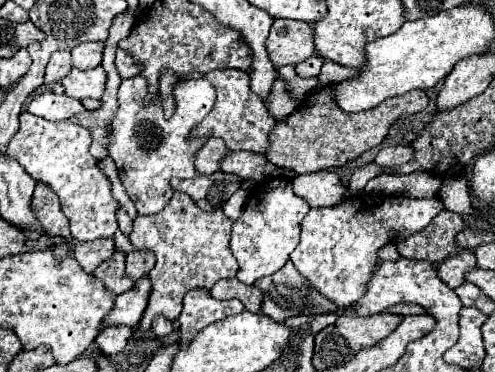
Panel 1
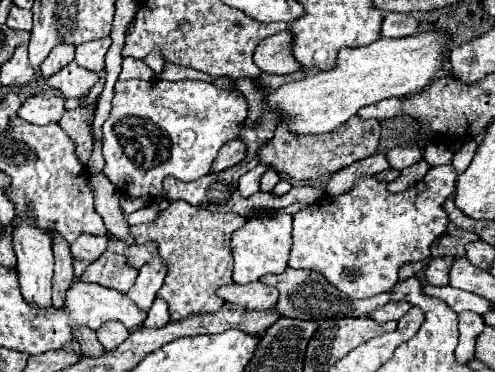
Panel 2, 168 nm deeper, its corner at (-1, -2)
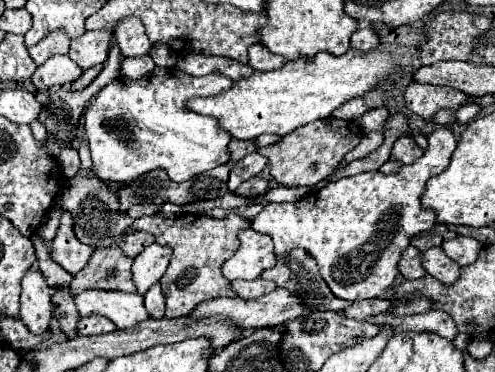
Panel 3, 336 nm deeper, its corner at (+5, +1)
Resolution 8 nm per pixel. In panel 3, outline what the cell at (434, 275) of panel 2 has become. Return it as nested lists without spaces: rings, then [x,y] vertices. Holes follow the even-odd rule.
[[[408,246],[406,252],[402,254],[400,262],[398,262],[398,272],[406,278],[406,280],[416,280],[416,278],[422,278],[426,276],[426,272],[422,270],[422,262],[420,262],[420,256],[422,252],[414,246]]]

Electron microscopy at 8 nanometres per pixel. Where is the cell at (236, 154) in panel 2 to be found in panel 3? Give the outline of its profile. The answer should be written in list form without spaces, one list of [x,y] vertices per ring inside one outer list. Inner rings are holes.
[[[232,140],[230,142],[230,162],[244,158],[246,154],[256,152],[256,142],[254,140]]]

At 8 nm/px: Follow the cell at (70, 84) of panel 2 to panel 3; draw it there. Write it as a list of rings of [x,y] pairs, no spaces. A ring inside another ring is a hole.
[[[50,56],[32,74],[32,84],[38,90],[48,90],[52,86],[68,86],[82,74],[82,68],[74,64],[68,56]]]

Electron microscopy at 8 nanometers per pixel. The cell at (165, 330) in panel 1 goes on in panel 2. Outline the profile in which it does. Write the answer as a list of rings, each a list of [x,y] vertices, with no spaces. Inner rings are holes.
[[[156,299],[154,305],[152,305],[150,311],[148,311],[148,317],[146,317],[146,321],[144,321],[144,327],[160,329],[160,327],[164,327],[168,321],[170,321],[168,305],[166,305],[162,299]]]

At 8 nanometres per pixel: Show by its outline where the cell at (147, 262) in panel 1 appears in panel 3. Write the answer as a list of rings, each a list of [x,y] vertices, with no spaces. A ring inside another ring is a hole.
[[[130,230],[128,236],[120,242],[120,248],[126,256],[136,258],[148,244],[154,242],[154,236],[150,232],[138,232],[138,230]]]

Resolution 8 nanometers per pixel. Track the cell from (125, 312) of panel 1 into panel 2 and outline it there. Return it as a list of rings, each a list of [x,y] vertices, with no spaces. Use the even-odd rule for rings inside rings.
[[[160,257],[152,259],[138,271],[138,279],[126,295],[136,303],[136,307],[140,311],[148,313],[148,309],[152,307],[152,303],[156,299],[158,289],[162,287],[164,277],[166,277],[166,263]]]

